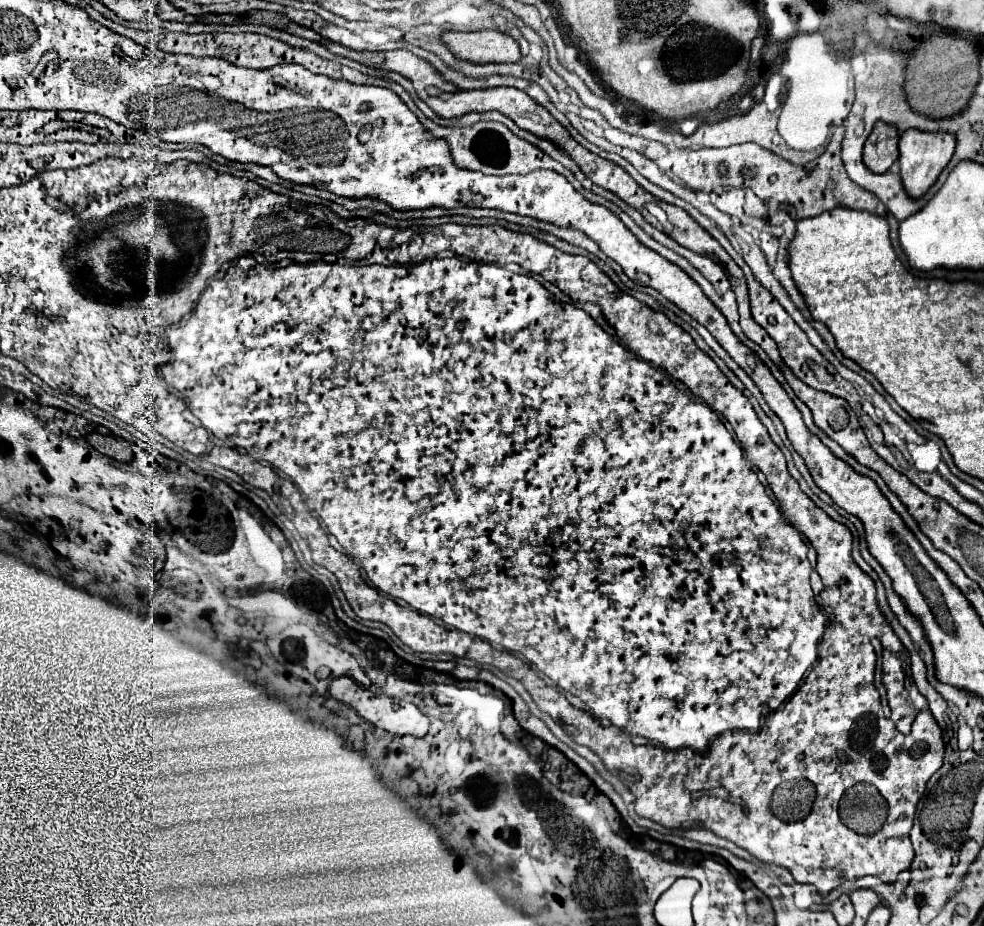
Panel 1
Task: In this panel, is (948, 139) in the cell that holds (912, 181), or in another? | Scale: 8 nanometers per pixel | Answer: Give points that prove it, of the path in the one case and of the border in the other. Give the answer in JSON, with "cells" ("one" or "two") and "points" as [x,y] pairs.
{"cells":"one","points":[[943,146]]}

